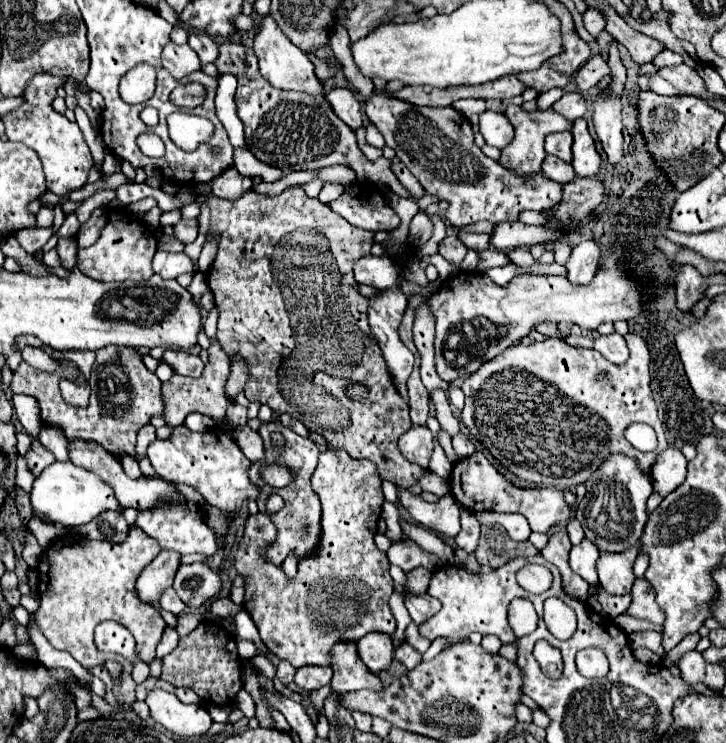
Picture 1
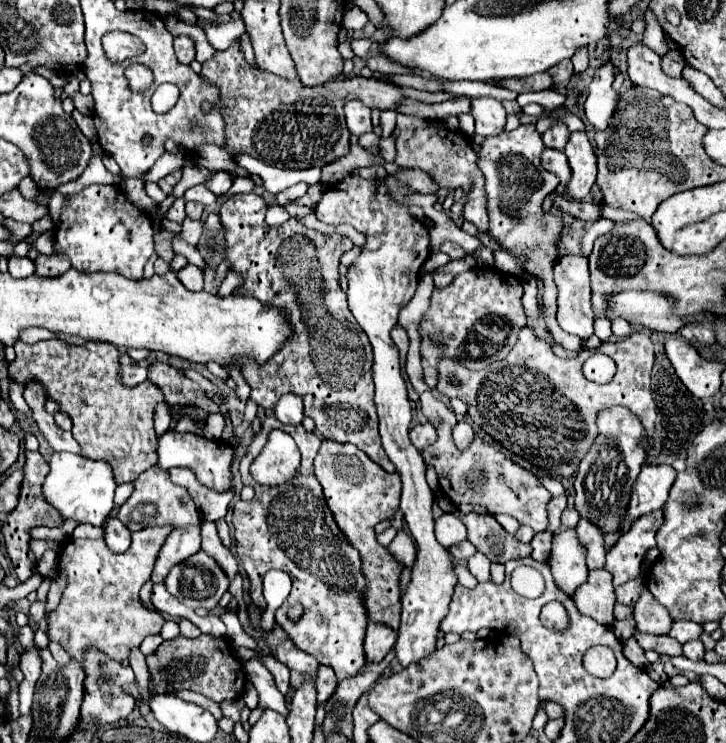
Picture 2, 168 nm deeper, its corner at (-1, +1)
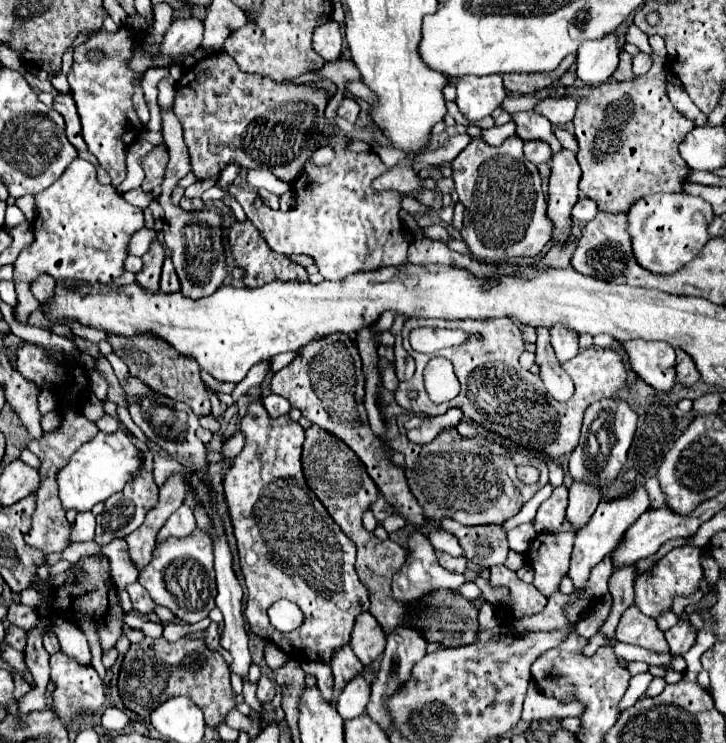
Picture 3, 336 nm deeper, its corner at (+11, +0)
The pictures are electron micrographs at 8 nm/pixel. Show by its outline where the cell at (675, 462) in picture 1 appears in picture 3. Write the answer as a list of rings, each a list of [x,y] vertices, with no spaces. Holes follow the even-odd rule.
[[[644,484],[636,486],[628,494],[624,494],[622,498],[602,500],[598,504],[598,510],[594,512],[592,520],[580,532],[576,532],[576,542],[574,542],[574,552],[572,552],[572,564],[570,564],[570,572],[568,572],[576,590],[584,588],[584,584],[588,580],[590,568],[596,566],[600,560],[604,560],[604,556],[610,554],[612,548],[616,548],[616,544],[620,542],[620,536],[628,530],[628,526],[632,522],[636,522],[650,508],[650,504],[652,502],[650,502],[650,496],[648,496],[648,490],[644,488]]]

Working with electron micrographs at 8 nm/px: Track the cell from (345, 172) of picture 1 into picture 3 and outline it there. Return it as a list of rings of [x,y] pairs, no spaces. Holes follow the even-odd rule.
[[[248,170],[246,172],[246,184],[254,190],[260,190],[260,188],[266,188],[274,194],[286,194],[292,190],[292,184],[294,182],[284,182],[284,180],[278,180],[272,172],[266,172],[266,170]]]

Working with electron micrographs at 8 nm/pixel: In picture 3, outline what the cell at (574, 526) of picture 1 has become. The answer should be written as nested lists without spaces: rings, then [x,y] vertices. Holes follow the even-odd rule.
[[[554,488],[552,496],[540,504],[538,514],[534,518],[536,532],[556,532],[564,522],[564,512],[568,504],[568,488]]]

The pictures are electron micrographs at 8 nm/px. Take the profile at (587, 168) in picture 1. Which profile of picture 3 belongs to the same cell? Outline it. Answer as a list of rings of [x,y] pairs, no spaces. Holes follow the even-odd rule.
[[[562,148],[552,156],[550,162],[550,192],[548,192],[548,216],[554,224],[550,244],[560,244],[570,240],[570,210],[578,200],[578,182],[580,182],[580,166],[576,160],[576,152]]]

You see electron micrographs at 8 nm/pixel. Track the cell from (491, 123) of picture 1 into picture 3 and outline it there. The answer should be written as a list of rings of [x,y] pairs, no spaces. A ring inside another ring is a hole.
[[[462,76],[456,88],[456,104],[470,126],[490,116],[506,96],[502,76]]]

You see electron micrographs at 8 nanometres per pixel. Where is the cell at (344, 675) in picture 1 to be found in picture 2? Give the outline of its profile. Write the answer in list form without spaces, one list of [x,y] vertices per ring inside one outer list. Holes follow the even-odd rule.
[[[268,415],[262,421],[262,431],[240,461],[240,475],[244,485],[254,487],[254,497],[250,501],[238,501],[232,513],[234,537],[238,559],[244,565],[244,571],[252,583],[250,597],[252,603],[266,611],[266,601],[262,597],[262,575],[270,569],[280,569],[290,575],[292,591],[288,599],[276,609],[276,621],[286,631],[286,635],[294,641],[294,645],[310,655],[314,655],[322,665],[328,665],[336,671],[336,677],[342,681],[346,677],[354,677],[364,665],[364,631],[368,625],[368,615],[364,607],[366,579],[360,569],[360,553],[352,543],[344,537],[340,527],[336,525],[332,511],[326,505],[322,495],[322,487],[314,477],[314,457],[320,449],[320,437],[312,431],[306,431],[302,425],[284,425],[274,415]],[[272,429],[280,429],[298,445],[302,455],[296,477],[284,485],[266,487],[252,479],[250,463],[258,457],[262,447],[268,441],[268,433]],[[302,603],[304,615],[298,623],[292,623],[286,617],[286,609],[290,605]]]

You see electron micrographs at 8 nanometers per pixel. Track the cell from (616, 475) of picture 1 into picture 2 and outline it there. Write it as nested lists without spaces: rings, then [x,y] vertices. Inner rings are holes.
[[[620,405],[600,411],[596,419],[596,427],[598,427],[598,435],[590,451],[582,457],[576,473],[574,507],[582,517],[590,519],[604,533],[608,533],[608,531],[618,531],[622,527],[632,485],[646,459],[646,451],[640,447],[640,441],[644,437],[644,427],[634,413],[626,411],[626,407]]]

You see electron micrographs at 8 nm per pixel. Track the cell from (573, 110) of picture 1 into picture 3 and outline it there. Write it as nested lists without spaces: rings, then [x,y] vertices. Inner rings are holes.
[[[508,122],[508,124],[504,124],[504,126],[494,126],[494,128],[484,130],[482,138],[484,138],[488,144],[498,146],[498,144],[500,144],[504,138],[512,136],[514,132],[516,132],[516,124],[514,124],[514,122]]]

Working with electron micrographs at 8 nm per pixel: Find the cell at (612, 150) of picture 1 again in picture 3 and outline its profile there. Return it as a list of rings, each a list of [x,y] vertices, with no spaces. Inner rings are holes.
[[[616,34],[604,36],[604,40],[584,42],[578,48],[578,78],[588,86],[604,84],[618,66],[618,52]]]

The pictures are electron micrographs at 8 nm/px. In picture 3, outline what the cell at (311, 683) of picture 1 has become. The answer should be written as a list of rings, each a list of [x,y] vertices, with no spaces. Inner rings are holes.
[[[304,662],[302,668],[304,668],[304,674],[316,678],[316,688],[320,690],[322,698],[328,702],[332,698],[332,670],[330,670],[330,666],[320,664],[320,662]]]

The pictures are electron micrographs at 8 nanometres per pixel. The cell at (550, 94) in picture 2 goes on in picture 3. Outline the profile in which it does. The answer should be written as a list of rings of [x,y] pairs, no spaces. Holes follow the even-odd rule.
[[[544,98],[540,100],[532,112],[538,112],[538,114],[544,114],[554,126],[564,126],[566,122],[570,122],[574,118],[574,112],[576,112],[576,102],[572,98]]]

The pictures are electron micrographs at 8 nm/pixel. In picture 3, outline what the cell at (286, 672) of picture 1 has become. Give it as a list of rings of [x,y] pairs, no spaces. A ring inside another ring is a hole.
[[[266,674],[260,676],[256,696],[258,696],[260,702],[270,702],[276,696],[276,684],[274,684],[274,680],[270,676],[266,676]]]

